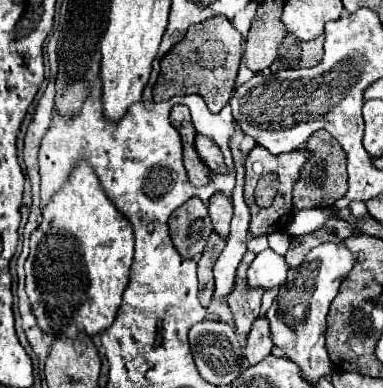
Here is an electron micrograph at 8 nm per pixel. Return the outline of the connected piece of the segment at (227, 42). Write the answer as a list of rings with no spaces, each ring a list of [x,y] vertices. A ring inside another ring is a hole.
[[[213,16],[201,24],[191,26],[183,40],[161,58],[161,72],[153,86],[153,100],[161,102],[173,96],[199,94],[213,114],[221,112],[221,108],[233,96],[235,78],[241,64],[241,50],[243,36],[223,16]]]

